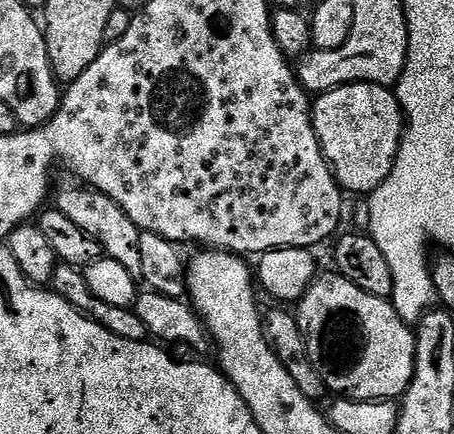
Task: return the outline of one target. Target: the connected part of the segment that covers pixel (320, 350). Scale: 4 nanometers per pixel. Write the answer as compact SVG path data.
M332 275L311 282L297 305L305 347L317 375L332 394L352 401L402 398L415 374L415 334L386 297L369 295L349 279Z

